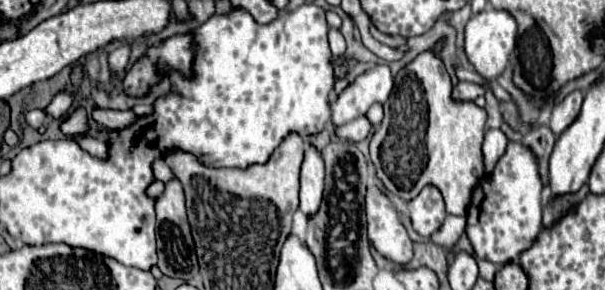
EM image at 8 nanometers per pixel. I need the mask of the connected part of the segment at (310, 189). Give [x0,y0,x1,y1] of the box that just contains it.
[300,145,324,217]

